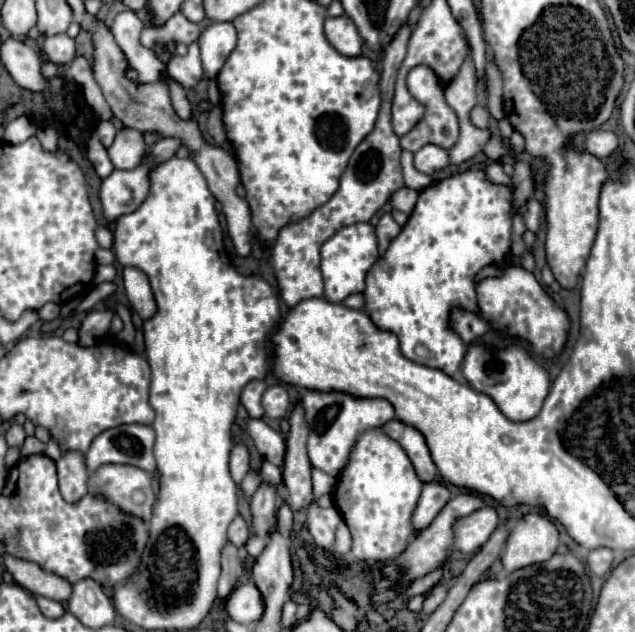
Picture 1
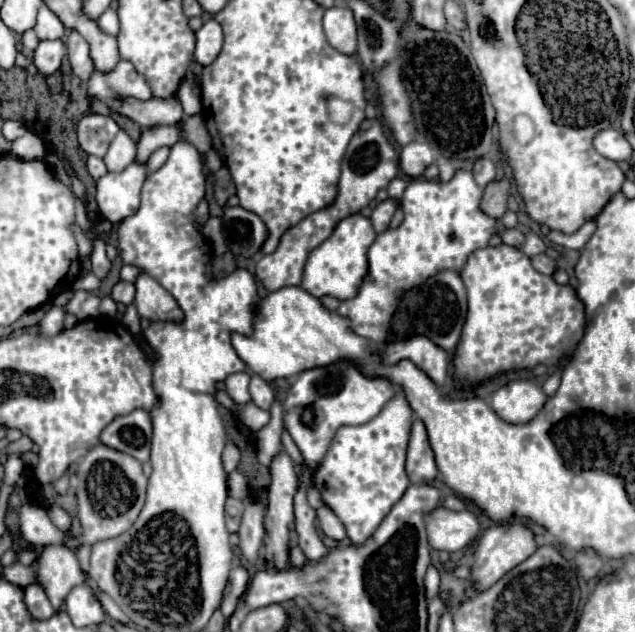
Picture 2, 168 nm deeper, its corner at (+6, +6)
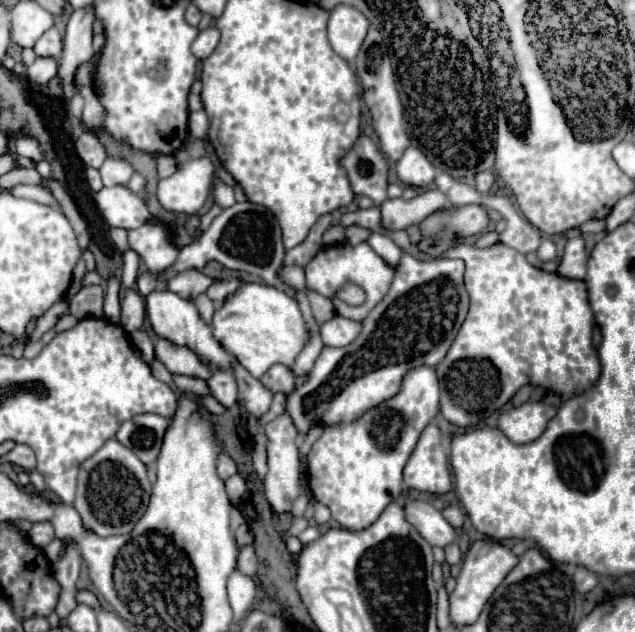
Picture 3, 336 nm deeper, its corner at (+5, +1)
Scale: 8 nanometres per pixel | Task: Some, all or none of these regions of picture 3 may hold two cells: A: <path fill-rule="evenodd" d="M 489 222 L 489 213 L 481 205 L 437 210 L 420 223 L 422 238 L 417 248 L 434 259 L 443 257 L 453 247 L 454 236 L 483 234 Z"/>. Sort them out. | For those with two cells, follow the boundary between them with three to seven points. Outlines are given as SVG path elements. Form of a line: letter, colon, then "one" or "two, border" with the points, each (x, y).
A: one

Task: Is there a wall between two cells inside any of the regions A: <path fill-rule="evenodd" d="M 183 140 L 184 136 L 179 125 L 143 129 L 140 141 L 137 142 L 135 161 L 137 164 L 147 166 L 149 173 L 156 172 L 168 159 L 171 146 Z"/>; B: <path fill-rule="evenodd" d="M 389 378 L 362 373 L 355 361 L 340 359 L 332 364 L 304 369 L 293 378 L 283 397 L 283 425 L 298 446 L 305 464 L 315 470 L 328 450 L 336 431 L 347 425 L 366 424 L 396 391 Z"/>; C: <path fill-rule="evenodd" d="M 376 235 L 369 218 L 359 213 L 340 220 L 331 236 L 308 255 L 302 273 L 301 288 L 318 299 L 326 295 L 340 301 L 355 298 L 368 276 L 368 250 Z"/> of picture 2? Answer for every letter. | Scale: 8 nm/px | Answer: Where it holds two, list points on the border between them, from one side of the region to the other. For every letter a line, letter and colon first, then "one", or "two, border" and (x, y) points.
A: two, border (170, 147), (158, 147), (148, 157), (145, 164)
B: one
C: one

